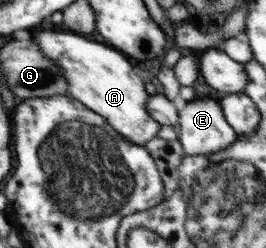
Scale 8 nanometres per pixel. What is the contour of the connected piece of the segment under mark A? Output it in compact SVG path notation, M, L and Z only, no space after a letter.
M37 30L31 37L39 45L40 51L58 66L66 78L71 98L106 118L120 135L133 144L144 146L157 137L161 124L153 120L146 109L146 100L150 96L145 89L146 80L140 77L132 59L119 54L111 46L103 46L101 42L97 44L95 40L85 40L77 34Z

